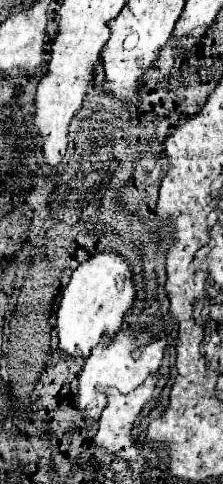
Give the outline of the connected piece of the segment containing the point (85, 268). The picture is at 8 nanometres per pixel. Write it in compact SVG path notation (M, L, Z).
M96 253L82 263L70 277L62 301L56 311L58 349L70 357L86 359L90 351L104 339L120 331L122 315L134 301L134 283L128 263L116 253Z

